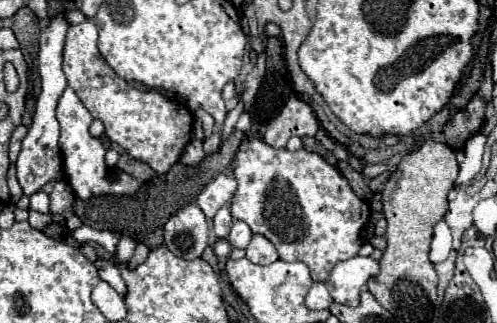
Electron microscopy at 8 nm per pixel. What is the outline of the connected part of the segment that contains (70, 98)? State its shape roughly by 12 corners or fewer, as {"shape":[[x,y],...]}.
{"shape":[[72,88],[58,100],[64,178],[80,200],[130,196],[140,182],[104,162]]}

